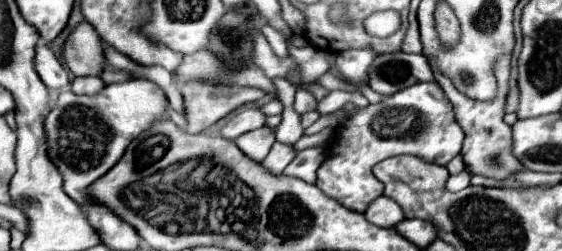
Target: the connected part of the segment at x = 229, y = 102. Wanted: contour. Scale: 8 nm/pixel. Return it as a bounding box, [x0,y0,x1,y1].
[180,83,264,133]

